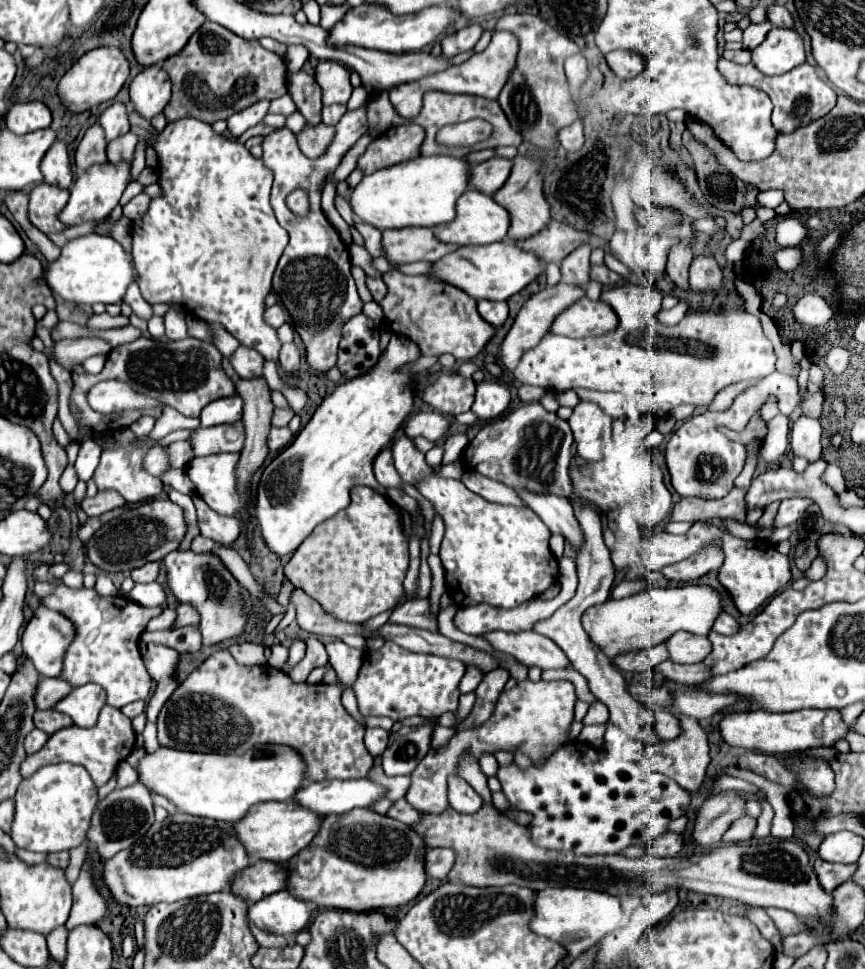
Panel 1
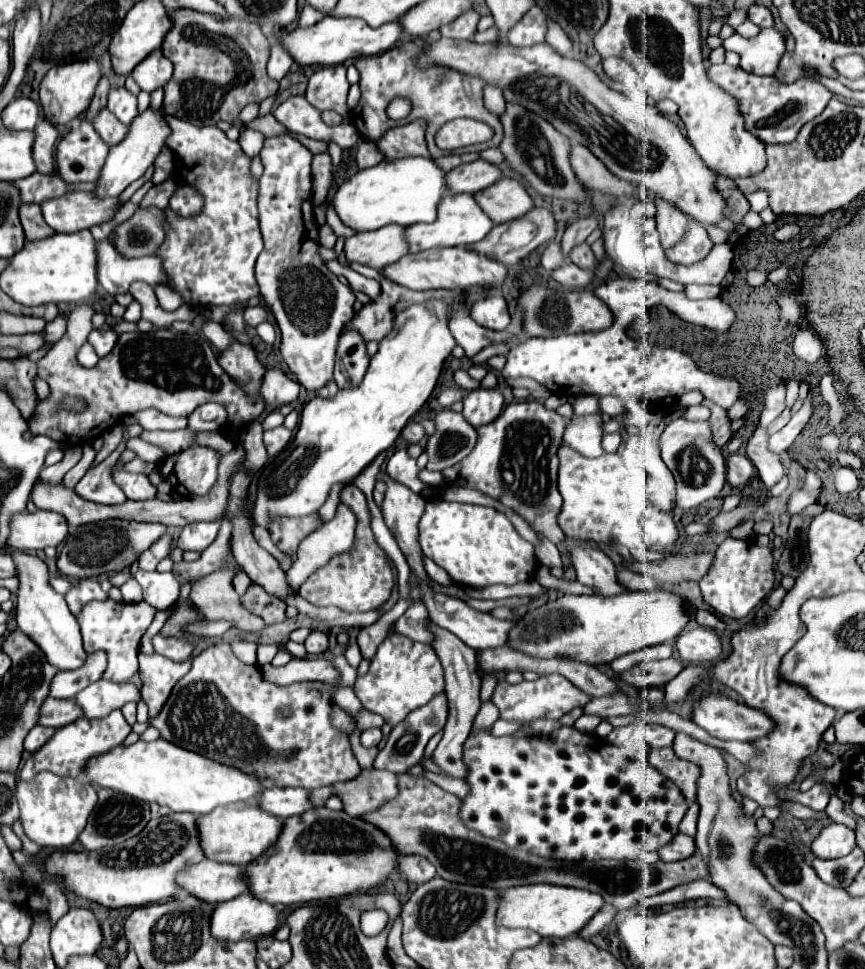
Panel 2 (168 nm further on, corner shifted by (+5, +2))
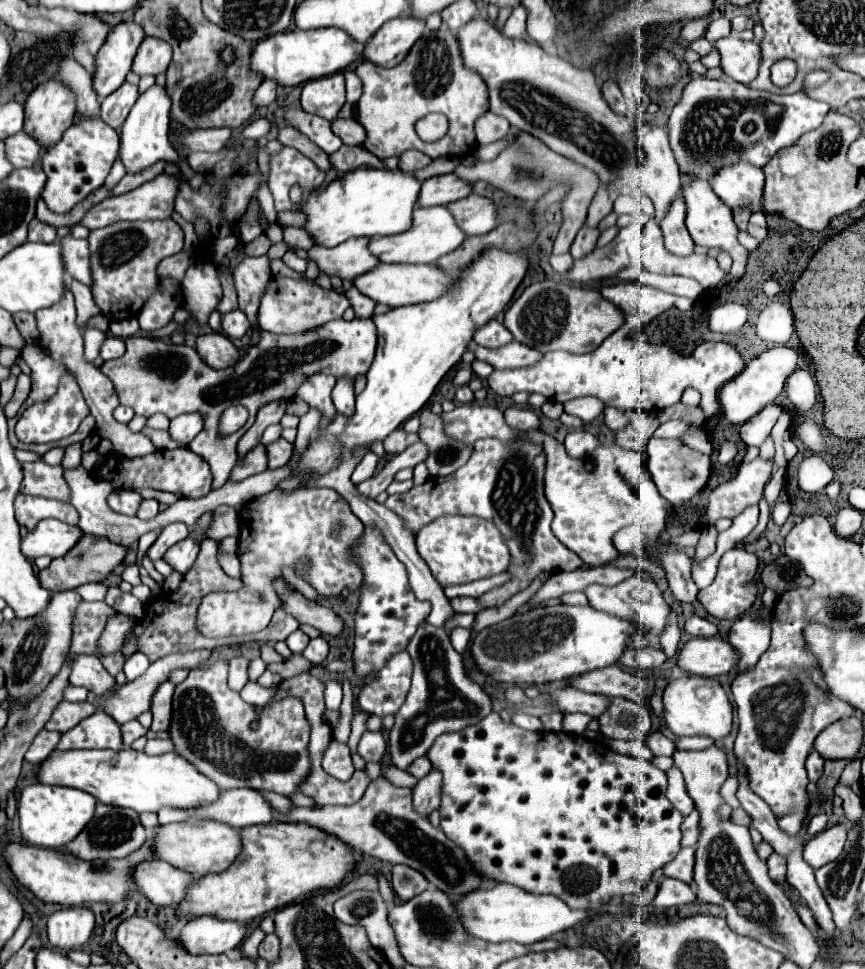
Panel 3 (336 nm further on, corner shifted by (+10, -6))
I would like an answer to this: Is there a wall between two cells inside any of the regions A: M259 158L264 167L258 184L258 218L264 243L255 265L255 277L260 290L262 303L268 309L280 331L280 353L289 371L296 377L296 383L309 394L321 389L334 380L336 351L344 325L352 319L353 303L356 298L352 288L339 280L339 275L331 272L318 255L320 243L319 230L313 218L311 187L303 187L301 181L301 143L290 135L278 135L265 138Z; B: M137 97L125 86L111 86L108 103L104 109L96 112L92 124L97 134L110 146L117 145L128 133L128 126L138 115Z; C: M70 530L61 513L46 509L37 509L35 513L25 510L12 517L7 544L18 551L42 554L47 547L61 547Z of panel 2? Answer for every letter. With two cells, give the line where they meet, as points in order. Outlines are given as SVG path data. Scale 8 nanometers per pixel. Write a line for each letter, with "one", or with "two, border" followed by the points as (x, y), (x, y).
A: one
B: two, border (106, 105), (108, 110), (127, 126)
C: one

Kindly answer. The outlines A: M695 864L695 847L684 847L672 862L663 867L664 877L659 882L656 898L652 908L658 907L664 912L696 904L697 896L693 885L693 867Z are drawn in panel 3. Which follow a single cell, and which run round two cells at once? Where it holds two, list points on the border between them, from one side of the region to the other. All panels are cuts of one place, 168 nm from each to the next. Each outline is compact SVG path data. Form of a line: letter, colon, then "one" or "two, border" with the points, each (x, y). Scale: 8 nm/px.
A: two, border (664, 876), (677, 878), (692, 885)

